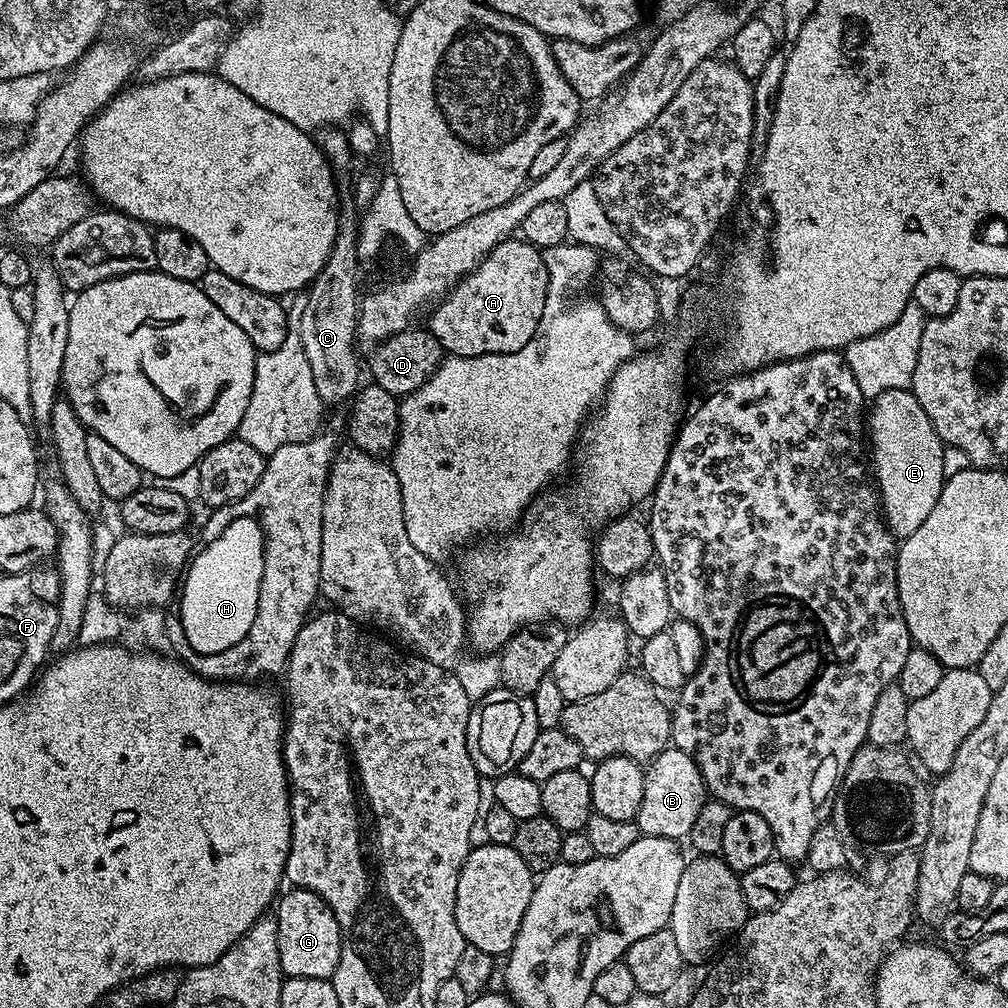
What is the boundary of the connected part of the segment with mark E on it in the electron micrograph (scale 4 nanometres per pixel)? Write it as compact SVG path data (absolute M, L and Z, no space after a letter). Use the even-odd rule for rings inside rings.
M907 388L886 390L875 396L866 416L866 436L870 441L870 468L876 471L874 483L880 493L885 525L897 541L903 542L922 526L922 522L926 522L930 510L934 510L934 502L938 502L938 494L942 494L946 479L942 466L945 443L938 430L934 430L930 418L926 418L926 410L922 410L918 398Z

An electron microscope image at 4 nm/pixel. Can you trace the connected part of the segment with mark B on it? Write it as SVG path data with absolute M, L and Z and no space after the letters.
M671 746L663 748L647 765L644 773L642 806L638 806L636 825L641 836L661 836L680 842L689 835L698 810L706 803L704 779L690 754Z

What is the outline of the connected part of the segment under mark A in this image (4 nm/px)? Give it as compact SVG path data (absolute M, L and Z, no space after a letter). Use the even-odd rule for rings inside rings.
M509 238L501 242L498 246L494 246L494 250L490 250L490 254L486 254L486 258L480 263L469 276L464 276L456 284L456 287L449 291L443 300L439 301L431 309L432 317L426 321L426 327L429 332L434 334L434 338L438 338L441 348L445 353L454 356L485 356L486 354L510 354L522 350L522 346L526 346L526 342L530 342L530 338L534 338L534 334L538 330L538 322L542 318L542 310L546 306L546 298L548 297L548 262L542 255L541 249L535 248L532 244L527 244L523 238Z

